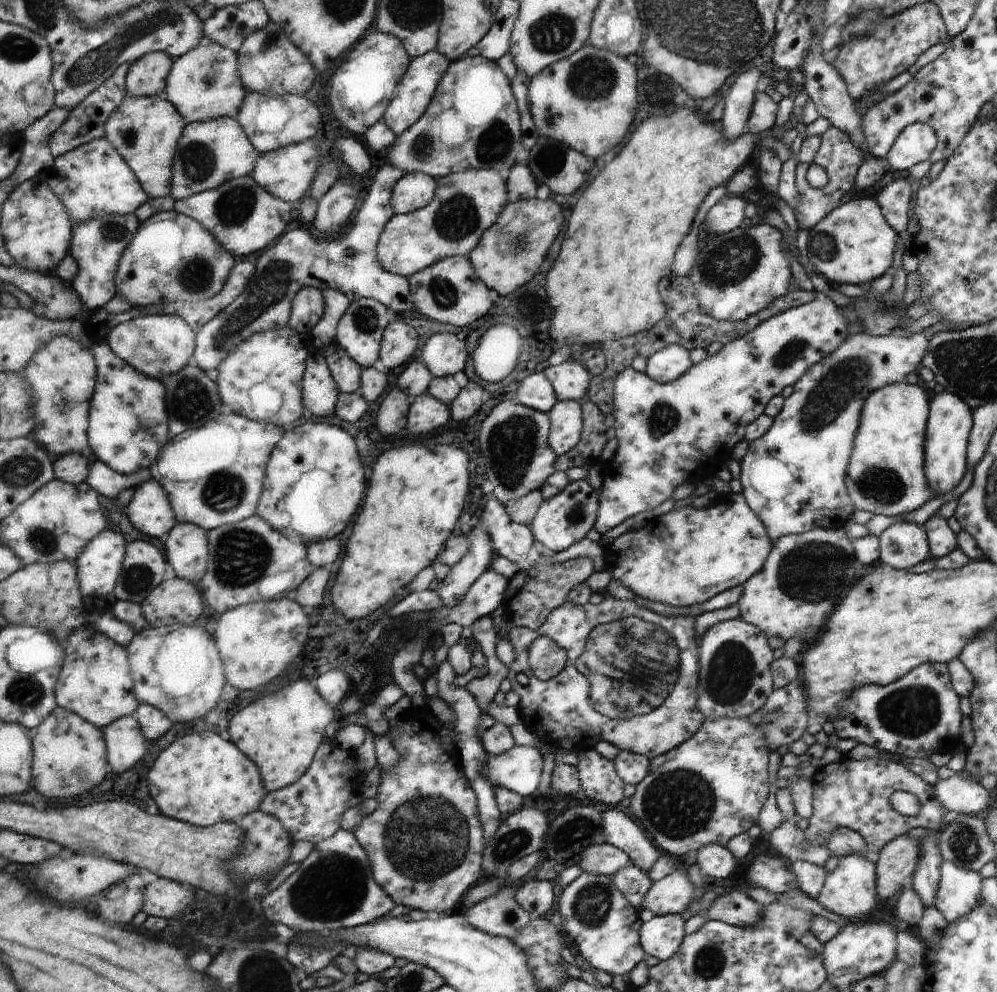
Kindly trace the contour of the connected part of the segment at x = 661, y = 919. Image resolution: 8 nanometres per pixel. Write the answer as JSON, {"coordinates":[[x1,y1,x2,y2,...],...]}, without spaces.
{"coordinates":[[653,916,651,920,643,922,639,932,639,944,645,950,647,958,653,956,659,962,673,958,683,942,685,936,685,922,675,916]]}

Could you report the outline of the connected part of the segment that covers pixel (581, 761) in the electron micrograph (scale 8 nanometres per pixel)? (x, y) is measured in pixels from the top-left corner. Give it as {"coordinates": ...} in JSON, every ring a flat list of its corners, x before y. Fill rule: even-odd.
{"coordinates":[[577,748,577,764,575,764,583,794,595,804,609,804,619,808,619,800,623,798,625,782,615,772,615,764,595,750]]}

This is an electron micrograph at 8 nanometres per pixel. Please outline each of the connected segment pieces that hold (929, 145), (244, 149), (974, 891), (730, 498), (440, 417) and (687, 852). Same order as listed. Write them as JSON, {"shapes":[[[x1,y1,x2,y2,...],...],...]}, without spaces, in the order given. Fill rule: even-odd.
{"shapes":[[[911,124,907,126,897,138,895,144,891,146,889,154,885,156,885,164,887,168,893,170,903,170,907,172,909,166,927,160,929,154,933,154,931,150,937,148,935,144,935,130,929,124]],[[217,118,193,124,187,122,183,138,179,140,179,152,175,156,171,198,175,198,175,202,183,202,195,194,215,190,235,178,251,176,255,172,259,156,259,150,247,136,247,130,237,122,237,118]],[[953,862,939,866,937,892,933,896,933,908,941,912,947,924,969,914,977,906,977,894,981,892,979,872,969,872]],[[729,492,725,494,727,502,707,508,681,508,671,510,659,518,651,518,645,526,639,530,629,530,615,538,605,548,605,570,613,576,613,580,619,580,623,586,627,586,637,600,657,600,661,604,679,606,679,608,693,608,701,606,703,602,715,598,721,592,727,592,731,588,739,588,745,584,751,576,755,576,767,556,773,550,773,540,767,534,767,528,763,526,761,518,747,506,747,500,741,492]],[[429,392,413,398,411,406,411,416,409,416,409,432,419,436,419,434,429,434,435,432,437,428,445,426,453,418,451,406,441,402,439,398,431,396]],[[719,718,707,720,701,730,675,750,649,760,647,774,635,784,629,798,629,816,637,820,647,840,661,852,671,856,689,858,703,846,727,846,737,834,747,834,747,828,755,824,757,812,763,806,767,786,767,750,761,728,755,728,745,718]]]}

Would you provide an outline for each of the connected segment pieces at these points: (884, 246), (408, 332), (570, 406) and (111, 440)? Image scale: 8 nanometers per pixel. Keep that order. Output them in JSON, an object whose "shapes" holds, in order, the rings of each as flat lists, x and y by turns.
{"shapes":[[[851,198,831,210,807,230,807,260,831,284,857,284,881,278,891,266,895,232,885,220,881,206,871,198]],[[405,320,391,322,387,326,387,332,385,332,381,360,385,362,385,366,389,370,391,368,399,368,403,364,409,364,409,358,415,354,417,346,419,344,417,344,415,328,407,326]],[[555,402,551,414,551,446,557,456,567,454,581,440,583,416,577,402]],[[99,342,95,346,95,356,99,364,99,382,95,388,95,398,91,402,91,418,89,418,91,422,89,440,91,440,93,454,97,456,99,462,105,462,109,468,125,476,137,474,139,470,147,470,157,462,163,446,171,442,169,440,171,418,167,414,167,386,163,384,163,380,147,376,145,372,137,370,133,364,123,360,119,354,115,354,109,342]]]}

